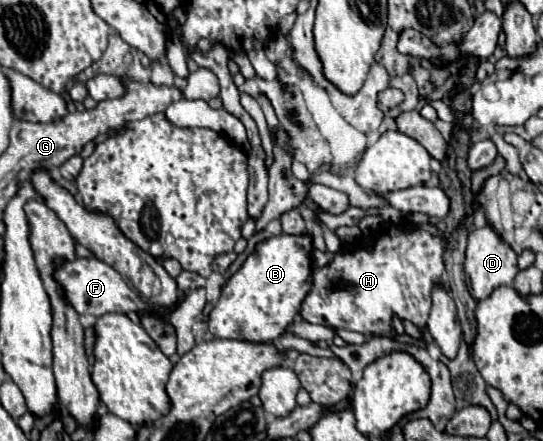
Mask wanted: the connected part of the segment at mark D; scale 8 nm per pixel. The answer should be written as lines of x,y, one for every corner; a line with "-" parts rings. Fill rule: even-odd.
491,226
485,228
473,228
469,232
469,244
467,244
467,258
465,258
465,272
469,278
469,290
475,302
485,300
491,296
493,290
499,286
513,286
513,280
519,272
517,268
517,256
509,246
497,238
497,232

